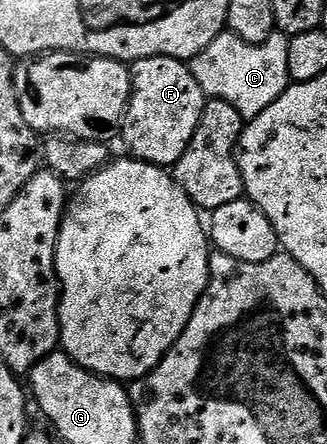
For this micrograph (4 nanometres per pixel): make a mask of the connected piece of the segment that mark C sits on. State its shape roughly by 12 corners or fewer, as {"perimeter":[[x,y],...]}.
{"perimeter":[[218,35],[189,66],[256,119],[291,83],[289,38]]}

